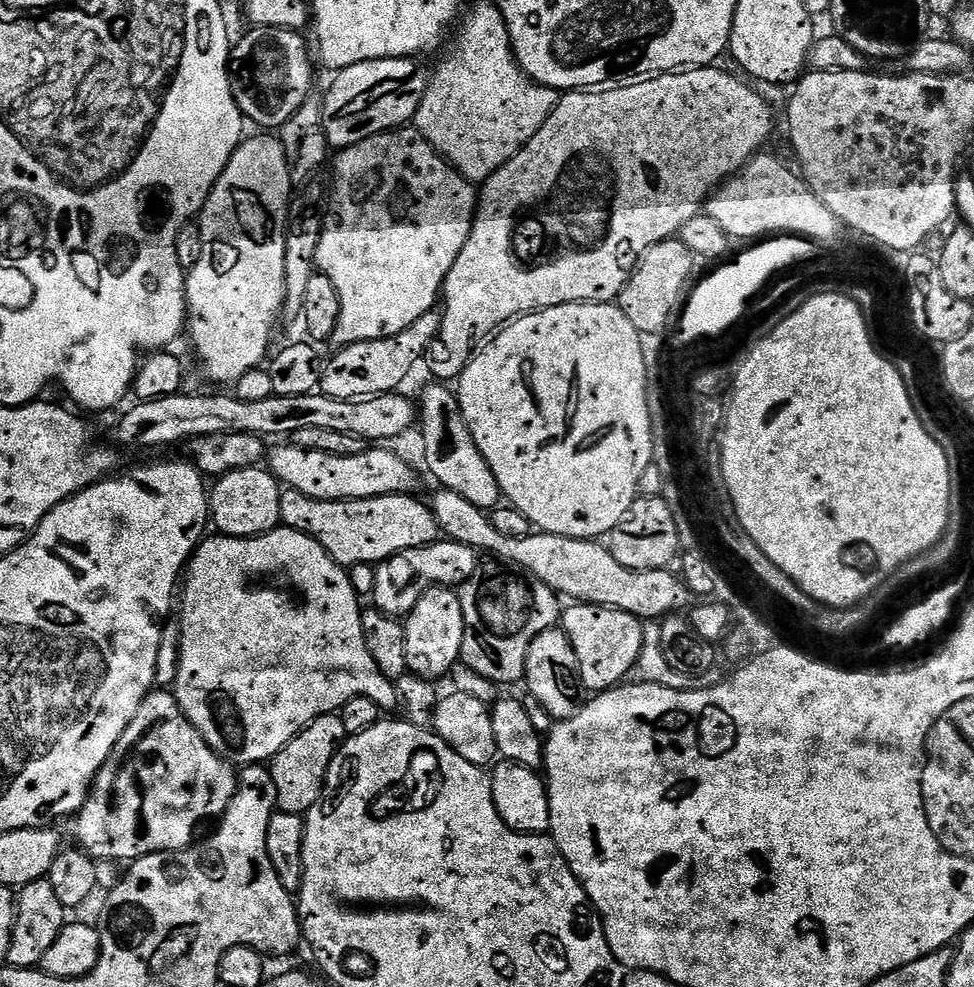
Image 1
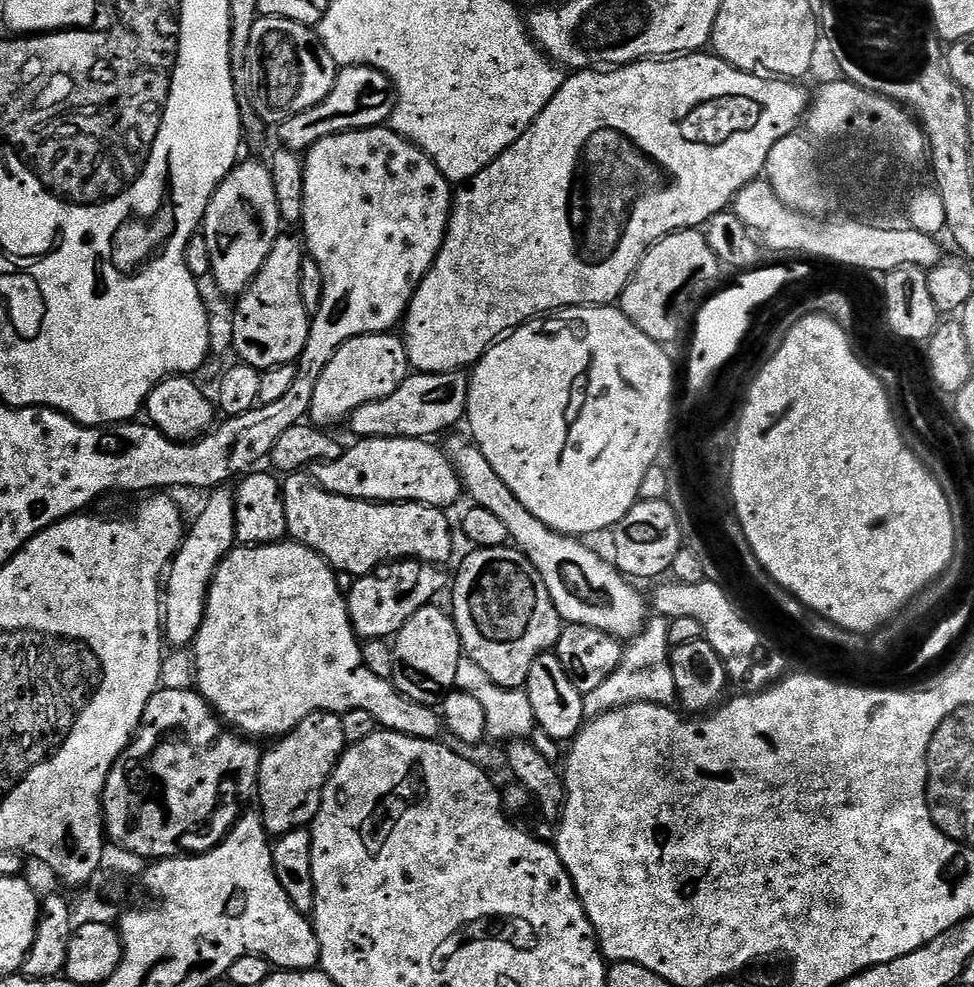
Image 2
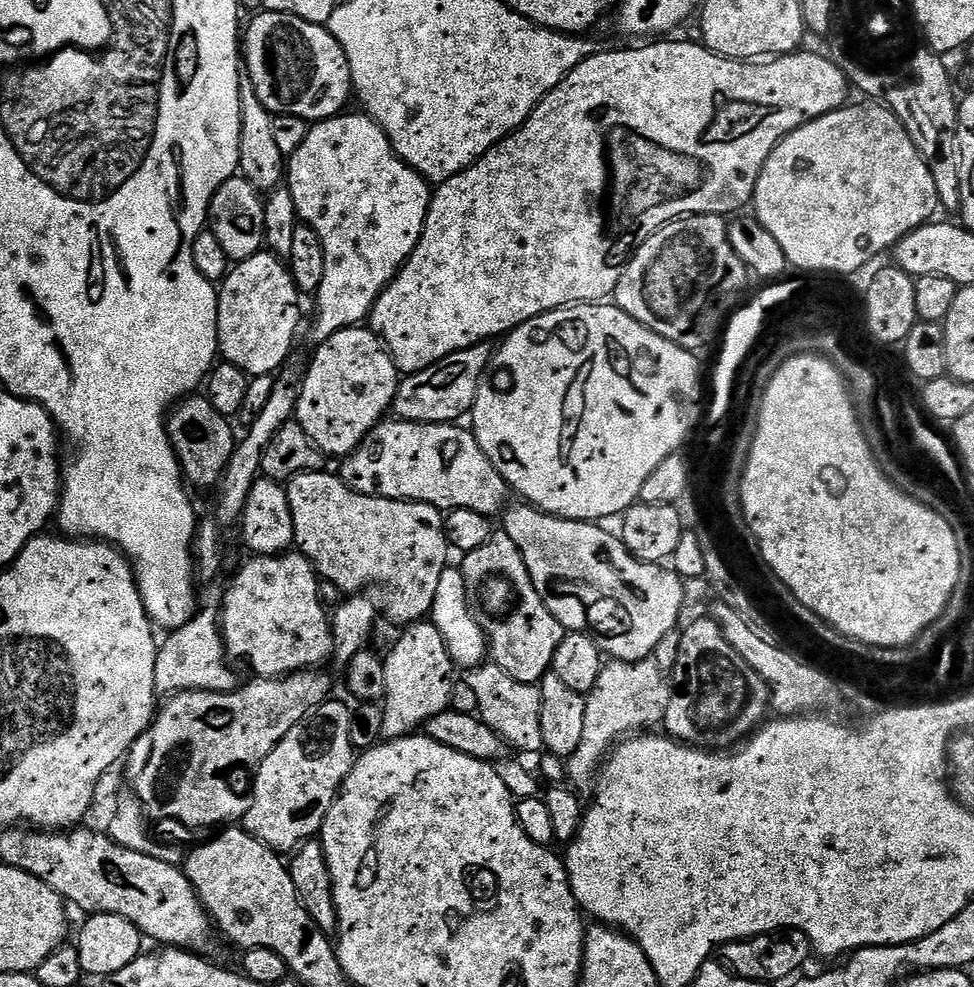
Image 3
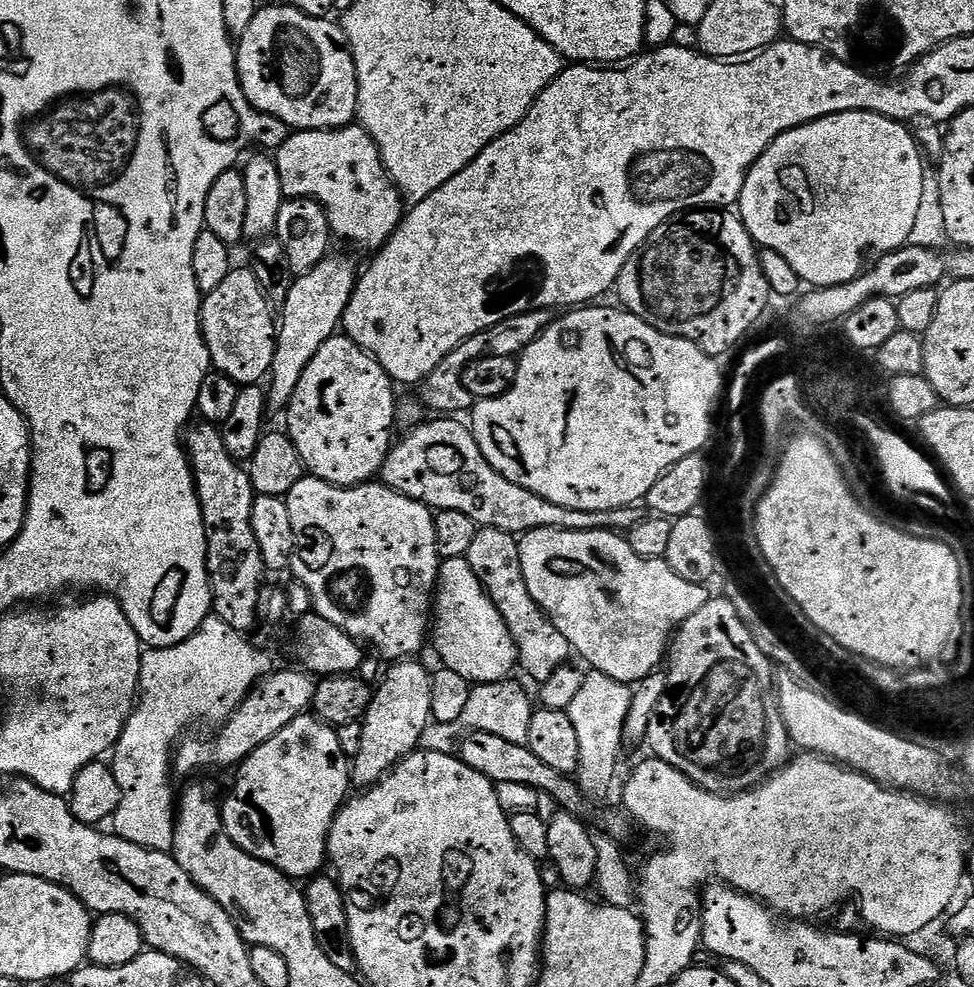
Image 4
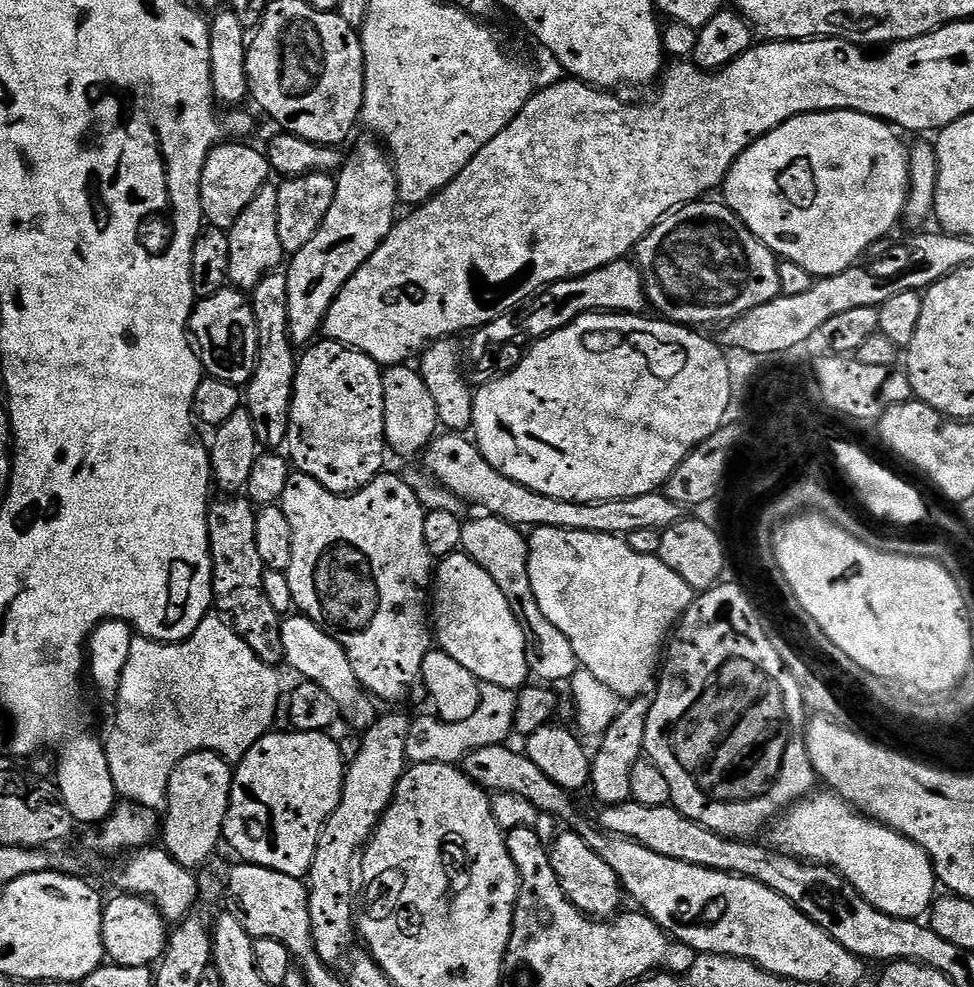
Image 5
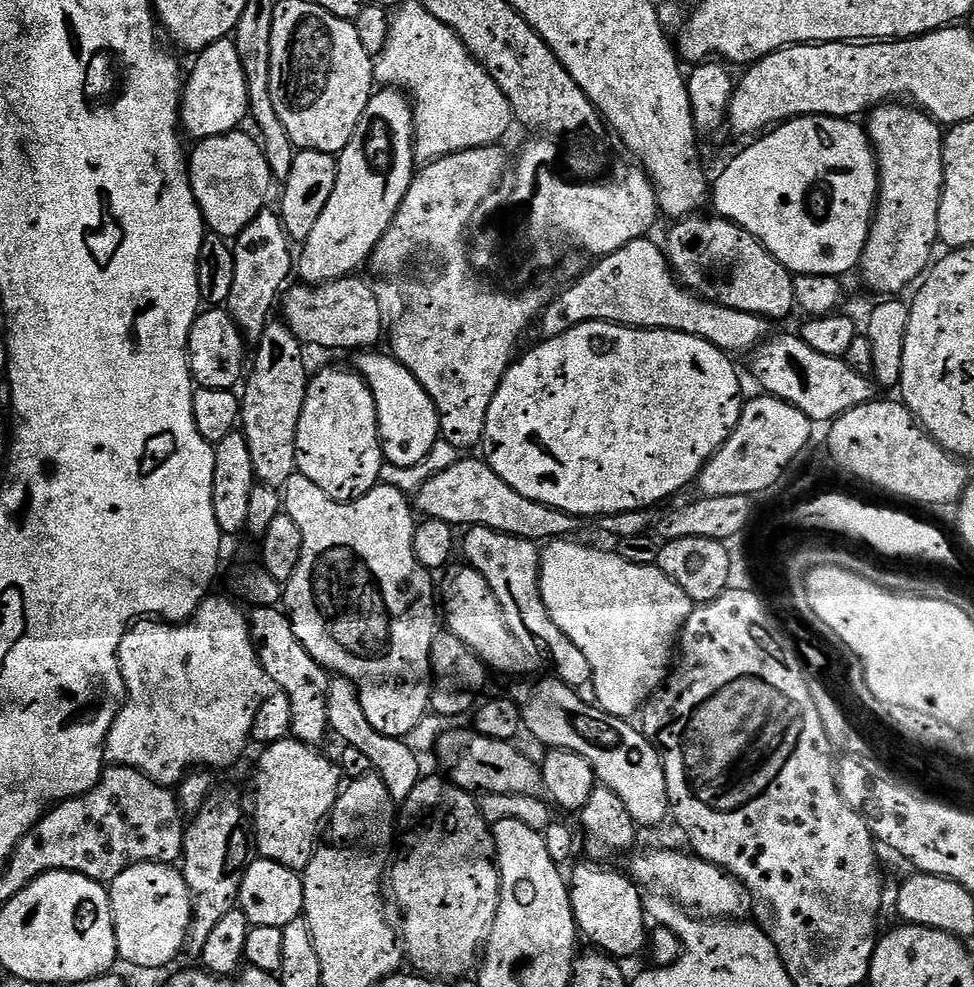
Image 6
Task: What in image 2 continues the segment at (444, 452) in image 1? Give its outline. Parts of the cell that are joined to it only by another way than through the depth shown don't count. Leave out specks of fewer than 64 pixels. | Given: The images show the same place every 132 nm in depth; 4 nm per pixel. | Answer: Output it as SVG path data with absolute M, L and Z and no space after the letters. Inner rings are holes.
M460 436L447 437L446 451L460 475L460 482L466 496L478 508L491 510L498 514L499 520L506 525L511 543L523 552L526 559L538 570L550 598L558 610L561 621L568 624L585 624L628 642L639 635L650 616L650 604L639 592L637 585L625 576L611 559L603 560L592 548L587 548L583 539L564 536L554 529L546 527L494 474L494 466L486 462L482 450L473 446ZM468 444L469 445L468 445ZM636 587L636 588L635 588Z

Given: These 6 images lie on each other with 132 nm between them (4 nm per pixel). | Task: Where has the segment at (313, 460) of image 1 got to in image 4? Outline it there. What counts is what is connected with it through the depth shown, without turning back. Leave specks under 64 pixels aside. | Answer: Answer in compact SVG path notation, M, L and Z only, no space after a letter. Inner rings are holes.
M432 418L427 422L421 423L419 426L413 427L412 432L404 441L397 443L392 451L388 453L386 462L382 469L383 483L387 484L396 492L402 493L403 496L414 498L420 504L426 504L433 510L462 510L462 514L470 514L470 518L474 518L474 522L480 528L497 528L503 532L511 532L513 534L523 534L530 530L542 530L543 528L557 528L558 530L570 530L571 532L595 532L597 530L615 530L617 533L627 533L629 528L635 526L642 518L642 512L639 507L619 508L618 510L598 510L597 512L587 512L586 510L570 510L566 506L554 506L554 502L546 502L546 498L542 498L538 494L534 494L530 490L526 490L522 486L518 486L514 482L510 482L510 478L506 478L502 474L498 474L498 470L494 470L494 466L490 466L490 462L486 462L486 458L482 454L482 450L478 446L478 442L472 436L472 429L467 423L459 424L456 418Z

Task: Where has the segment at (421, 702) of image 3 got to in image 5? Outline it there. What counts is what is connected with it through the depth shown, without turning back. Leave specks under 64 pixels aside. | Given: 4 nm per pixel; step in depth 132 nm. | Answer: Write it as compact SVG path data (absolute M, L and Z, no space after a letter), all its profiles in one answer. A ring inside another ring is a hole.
M392 712L389 716L386 716L386 714L381 715L363 733L358 758L354 758L347 765L344 774L342 798L338 802L334 814L330 814L330 818L318 838L318 850L314 854L312 868L306 877L308 909L310 910L310 922L312 923L312 938L316 942L320 956L324 959L325 964L329 966L335 965L335 960L342 959L344 951L352 944L352 932L354 936L354 900L352 904L354 865L357 863L358 857L363 853L368 841L372 839L372 833L376 831L380 820L384 817L384 811L392 805L398 782L404 776L406 765L409 763L406 740L411 724L412 720L409 717L404 717L400 712Z

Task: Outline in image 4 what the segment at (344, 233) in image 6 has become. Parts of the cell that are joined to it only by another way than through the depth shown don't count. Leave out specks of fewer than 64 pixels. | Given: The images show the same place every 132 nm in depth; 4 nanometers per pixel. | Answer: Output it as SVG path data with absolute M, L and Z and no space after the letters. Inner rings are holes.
M335 254L325 256L324 260L318 262L318 266L305 276L293 279L290 294L282 305L284 317L281 315L278 320L274 362L266 384L268 406L273 413L283 413L287 409L294 390L298 390L298 382L302 382L306 366L310 366L310 358L314 358L314 354L322 350L322 346L331 336L337 335L357 279L358 267L356 268L355 262Z

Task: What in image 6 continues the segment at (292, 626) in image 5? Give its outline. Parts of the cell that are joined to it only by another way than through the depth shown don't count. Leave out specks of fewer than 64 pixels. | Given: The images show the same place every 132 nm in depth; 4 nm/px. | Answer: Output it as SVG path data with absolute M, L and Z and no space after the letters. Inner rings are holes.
M335 677L329 681L328 722L331 733L338 735L341 743L361 751L370 759L373 771L382 778L392 800L402 804L422 778L419 762L421 759L416 752L408 748L403 739L382 735L370 725L355 686L344 677Z

